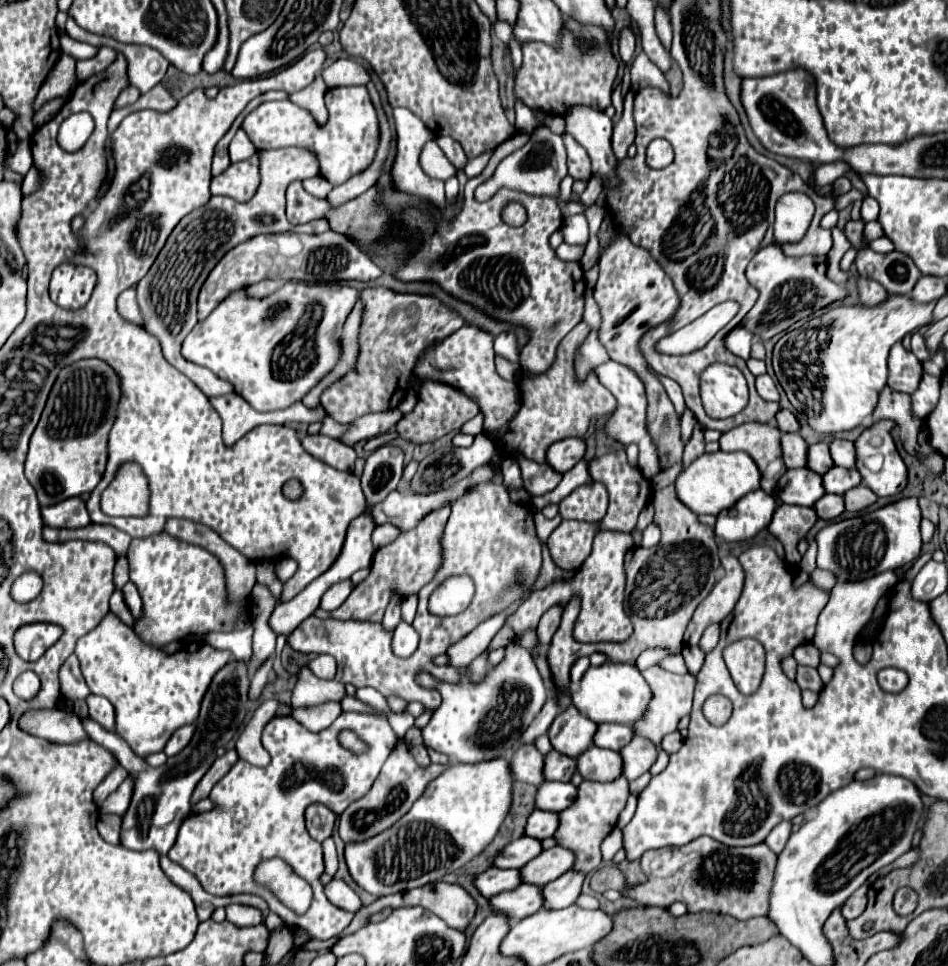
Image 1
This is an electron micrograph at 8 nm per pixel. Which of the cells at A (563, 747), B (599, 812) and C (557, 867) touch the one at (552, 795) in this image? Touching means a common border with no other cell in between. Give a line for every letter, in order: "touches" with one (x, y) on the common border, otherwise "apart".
A: apart
B: touches (572, 802)
C: apart

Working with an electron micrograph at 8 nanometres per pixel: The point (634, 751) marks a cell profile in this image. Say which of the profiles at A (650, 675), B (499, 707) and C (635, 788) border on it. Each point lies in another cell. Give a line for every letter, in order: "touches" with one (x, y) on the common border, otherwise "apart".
A: touches (648, 740)
B: apart
C: touches (639, 776)

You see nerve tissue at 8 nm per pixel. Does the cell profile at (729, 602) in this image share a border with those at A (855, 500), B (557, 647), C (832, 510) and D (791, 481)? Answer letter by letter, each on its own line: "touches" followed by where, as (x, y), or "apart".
A: apart
B: touches (694, 611)
C: apart
D: apart

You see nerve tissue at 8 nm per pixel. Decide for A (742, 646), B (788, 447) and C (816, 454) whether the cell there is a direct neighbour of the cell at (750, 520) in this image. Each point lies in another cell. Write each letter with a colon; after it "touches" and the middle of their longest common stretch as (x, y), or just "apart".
A: apart
B: apart
C: apart

